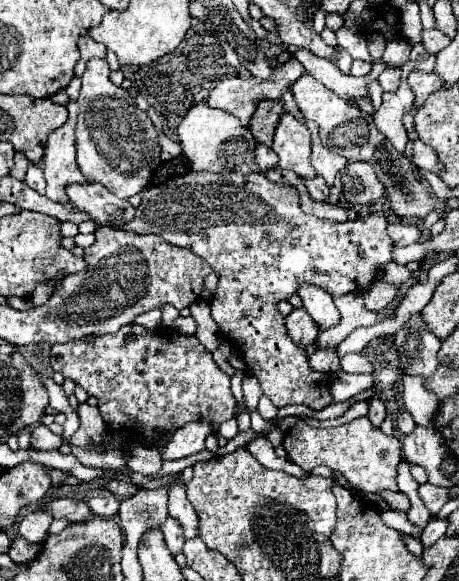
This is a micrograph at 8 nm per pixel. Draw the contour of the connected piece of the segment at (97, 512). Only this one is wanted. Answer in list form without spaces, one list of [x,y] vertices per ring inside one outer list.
[[[95,494],[87,500],[87,506],[91,508],[93,516],[101,516],[101,518],[111,518],[117,514],[119,510],[119,500],[115,496],[103,496],[103,494]]]

